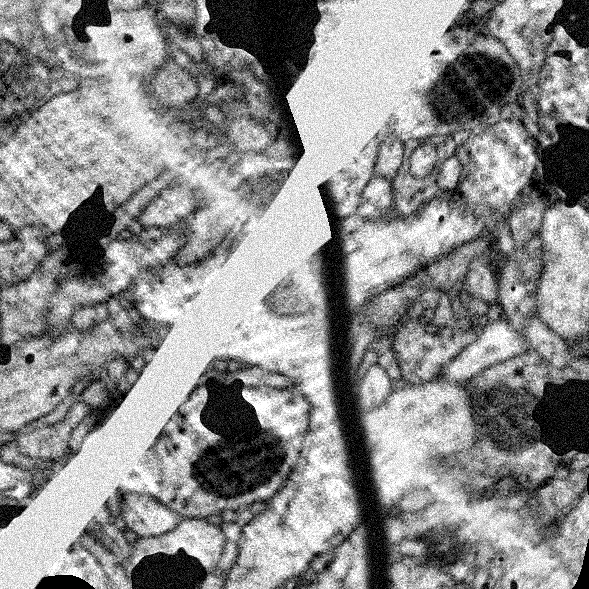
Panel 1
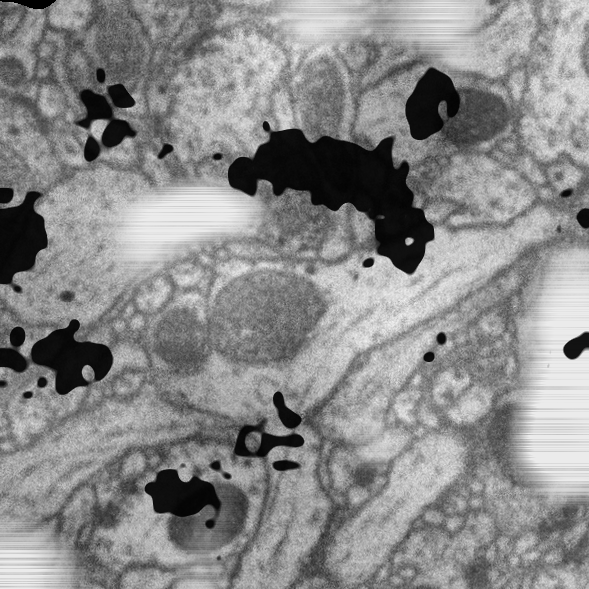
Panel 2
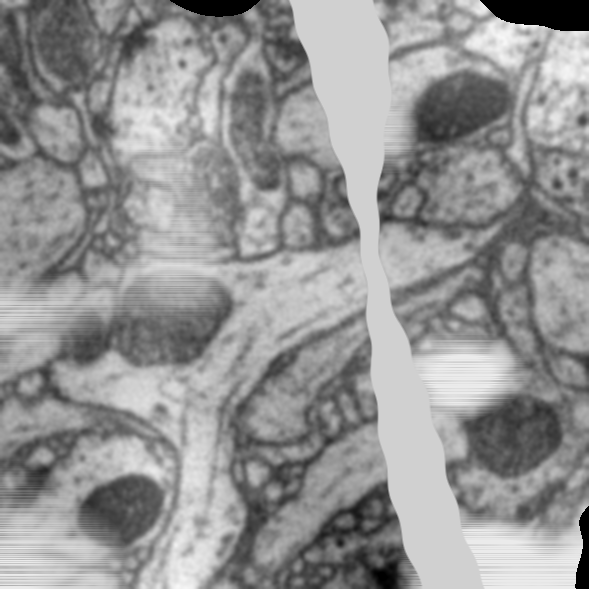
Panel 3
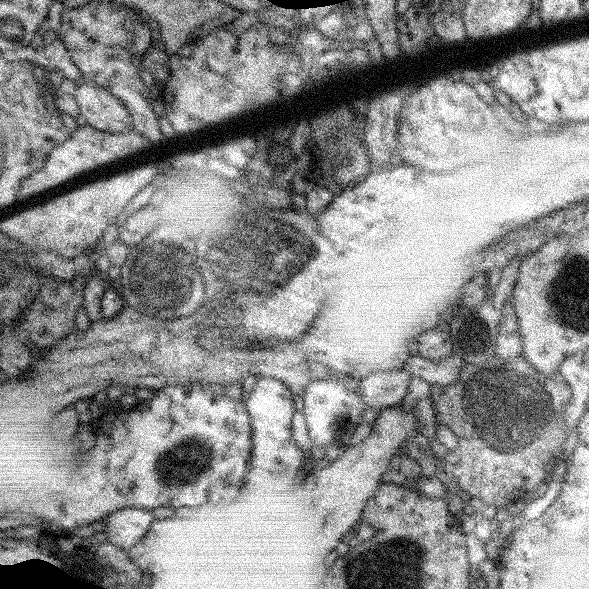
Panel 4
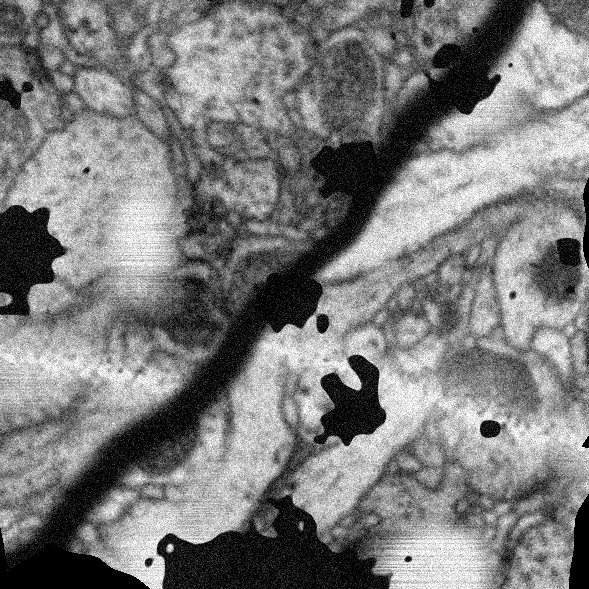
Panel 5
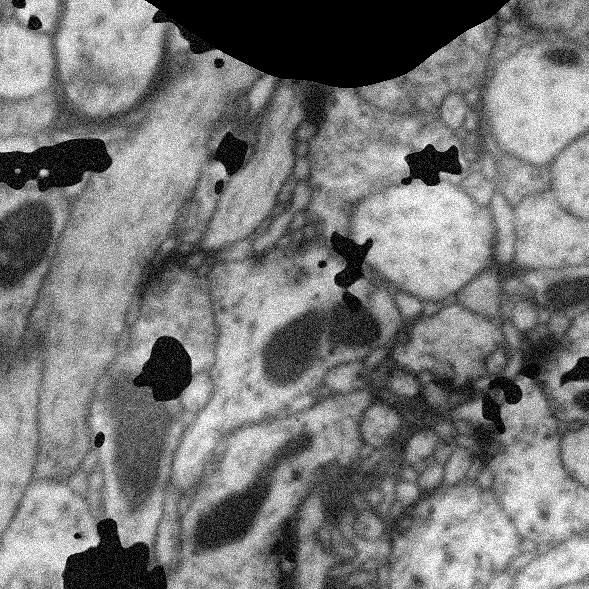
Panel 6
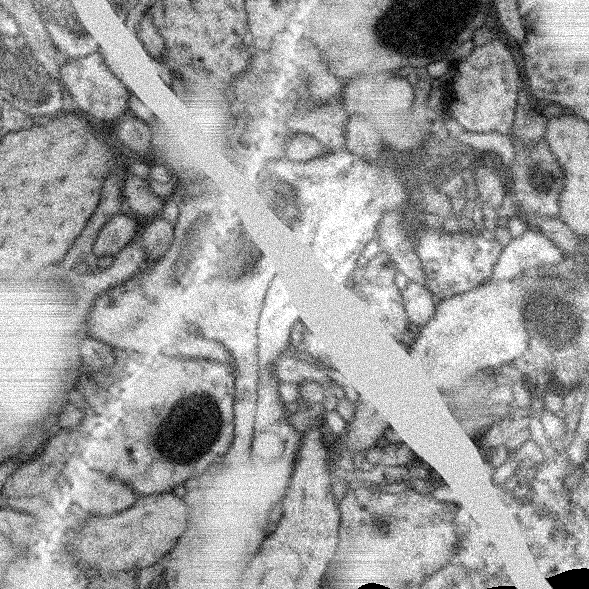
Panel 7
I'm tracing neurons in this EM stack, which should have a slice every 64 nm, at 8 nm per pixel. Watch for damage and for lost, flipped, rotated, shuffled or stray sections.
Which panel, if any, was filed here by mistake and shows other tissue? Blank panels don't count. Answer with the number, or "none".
6

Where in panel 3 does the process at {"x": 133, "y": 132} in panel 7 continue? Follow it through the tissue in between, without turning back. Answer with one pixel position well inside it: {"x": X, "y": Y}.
{"x": 93, "y": 174}

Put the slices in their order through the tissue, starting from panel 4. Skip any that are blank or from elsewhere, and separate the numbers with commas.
4, 5, 2, 3, 1, 7

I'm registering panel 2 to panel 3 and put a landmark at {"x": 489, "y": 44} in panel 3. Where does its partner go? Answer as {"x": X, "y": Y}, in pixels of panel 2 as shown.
{"x": 477, "y": 59}

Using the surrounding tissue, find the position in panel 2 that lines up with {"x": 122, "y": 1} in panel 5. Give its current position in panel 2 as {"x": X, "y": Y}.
{"x": 118, "y": 46}

